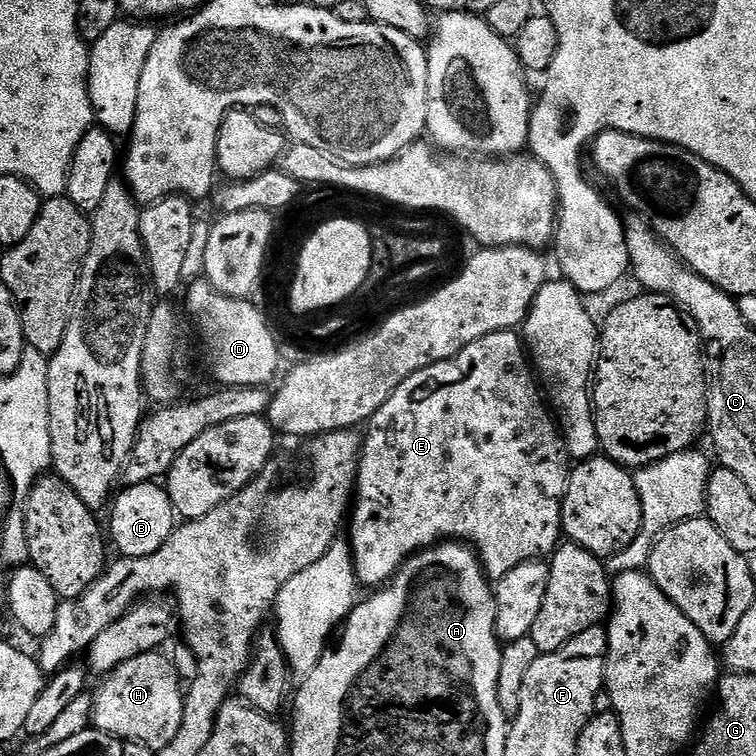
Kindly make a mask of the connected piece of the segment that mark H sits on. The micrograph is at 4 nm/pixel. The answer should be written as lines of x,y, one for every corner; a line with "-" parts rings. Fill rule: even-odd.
163,651
138,654
138,658
119,664
103,680
104,685
94,692
92,702
92,724
97,730
121,742
142,742
154,754
174,742
174,734
182,726
185,689
171,659

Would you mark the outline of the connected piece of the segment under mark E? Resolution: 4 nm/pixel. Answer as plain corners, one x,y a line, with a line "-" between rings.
515,331
486,334
486,338
470,342
470,346
463,348
454,358
426,366
418,370
418,374
406,378
406,382
402,382
398,390
394,390
394,394
390,394
390,398
386,398
384,405
373,414
366,425
366,431
362,436
360,471
354,489
354,507
350,512
350,543
357,581
363,587
365,584
368,590
376,590
387,584
409,556
414,556
423,549
433,548
441,541
463,542
471,546
480,558
484,575
492,582
506,578
506,574
510,574
514,566
522,566
522,562
551,557
561,543
562,506
570,475
568,447
538,387
533,365
526,355
526,345

